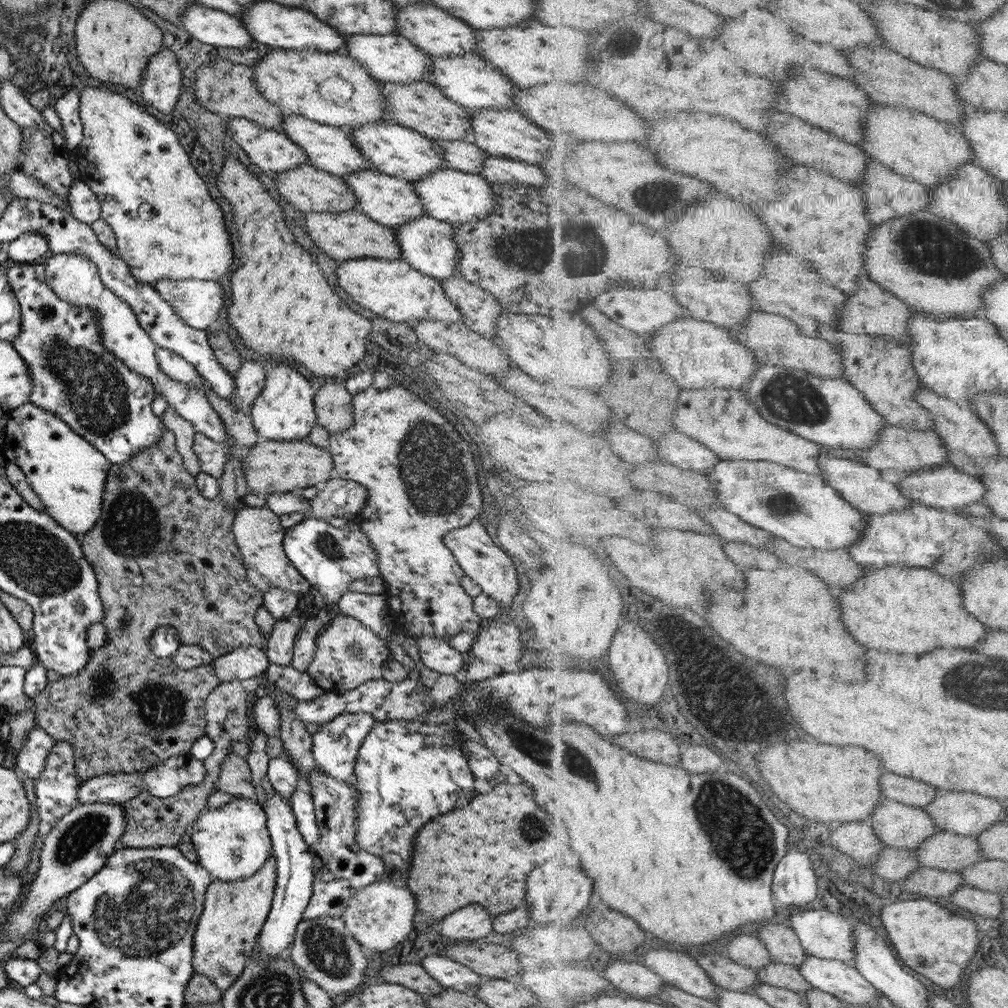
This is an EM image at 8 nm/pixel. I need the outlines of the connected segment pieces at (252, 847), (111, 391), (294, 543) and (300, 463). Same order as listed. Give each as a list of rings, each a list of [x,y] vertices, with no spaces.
[[[233,799],[209,810],[205,807],[189,826],[190,841],[197,855],[197,864],[208,873],[210,880],[239,882],[249,878],[271,854],[272,844],[266,829],[265,813],[257,802]]]
[[[14,263],[10,264],[6,279],[9,288],[12,290],[14,297],[17,299],[20,310],[20,329],[17,336],[10,342],[13,350],[23,359],[28,370],[28,378],[31,380],[31,390],[27,397],[27,403],[56,416],[59,420],[66,423],[66,425],[75,433],[84,438],[91,446],[94,446],[109,462],[110,464],[119,465],[125,462],[133,453],[146,449],[152,444],[157,444],[158,438],[161,436],[162,430],[165,429],[160,417],[156,417],[151,410],[151,403],[154,399],[154,389],[151,386],[151,381],[143,375],[130,371],[129,367],[122,363],[120,358],[117,358],[113,353],[110,353],[100,339],[100,328],[96,327],[96,318],[94,312],[87,307],[78,307],[66,303],[61,300],[44,281],[44,264],[37,263]]]
[[[307,516],[301,522],[284,529],[282,549],[289,562],[307,581],[310,588],[317,589],[324,605],[336,604],[349,585],[356,580],[380,576],[378,558],[373,545],[359,528],[356,517],[348,518],[346,525],[335,528],[326,520]]]
[[[307,439],[300,441],[258,440],[251,448],[243,450],[244,459],[241,462],[243,478],[249,485],[249,493],[257,496],[273,495],[280,492],[289,492],[295,488],[307,488],[313,485],[322,485],[325,480],[334,476],[334,464],[328,449],[312,445]]]

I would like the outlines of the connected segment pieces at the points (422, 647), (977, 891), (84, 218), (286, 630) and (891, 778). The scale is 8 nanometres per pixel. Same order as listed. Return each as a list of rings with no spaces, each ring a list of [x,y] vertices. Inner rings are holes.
[[[425,635],[416,640],[419,646],[419,658],[429,670],[439,674],[453,675],[463,665],[461,654],[449,646],[447,639]]]
[[[965,884],[948,899],[953,905],[975,915],[1001,918],[1004,914],[1003,897],[993,890],[984,891],[979,887]]]
[[[80,180],[72,182],[66,199],[69,201],[69,213],[73,218],[88,225],[100,218],[100,202],[93,191]]]
[[[295,608],[291,614],[275,620],[272,632],[267,638],[266,651],[264,652],[269,665],[290,666],[295,634],[308,617],[299,608]]]
[[[889,770],[882,775],[881,784],[884,798],[914,807],[924,808],[931,804],[940,792],[939,788],[927,784],[925,781]]]

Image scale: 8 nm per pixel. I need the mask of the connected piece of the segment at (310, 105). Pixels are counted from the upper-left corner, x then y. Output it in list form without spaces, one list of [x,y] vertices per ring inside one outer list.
[[[272,48],[268,53],[257,52],[253,56],[261,58],[246,62],[253,64],[250,68],[254,74],[254,85],[265,100],[275,104],[284,115],[298,115],[318,124],[347,130],[385,119],[385,101],[378,80],[342,51]]]

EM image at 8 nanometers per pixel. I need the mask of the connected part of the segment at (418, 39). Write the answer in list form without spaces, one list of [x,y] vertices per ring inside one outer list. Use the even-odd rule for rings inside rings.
[[[430,3],[397,5],[395,29],[397,29],[397,34],[404,36],[428,56],[455,56],[473,53],[477,44],[474,33],[476,29]]]

